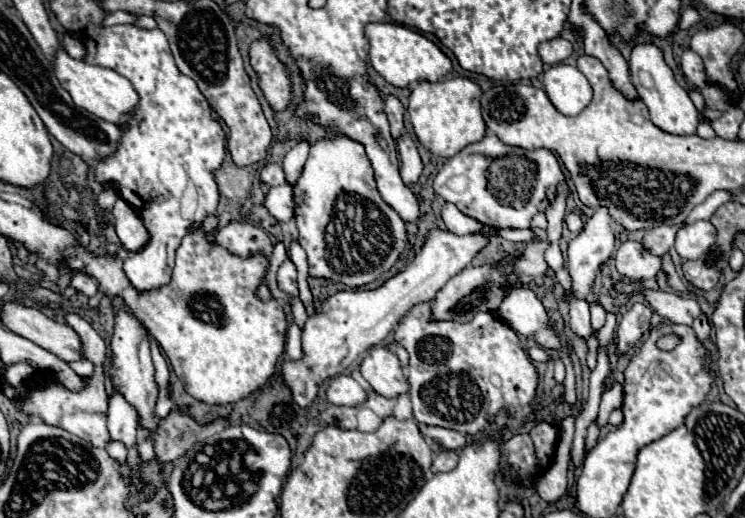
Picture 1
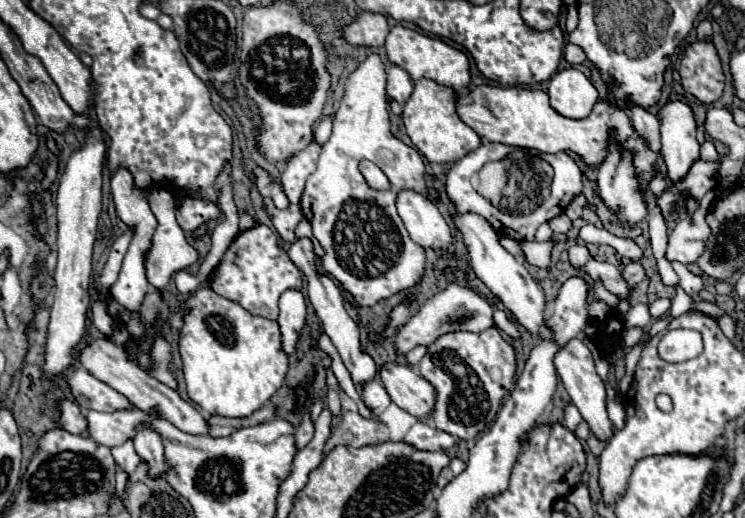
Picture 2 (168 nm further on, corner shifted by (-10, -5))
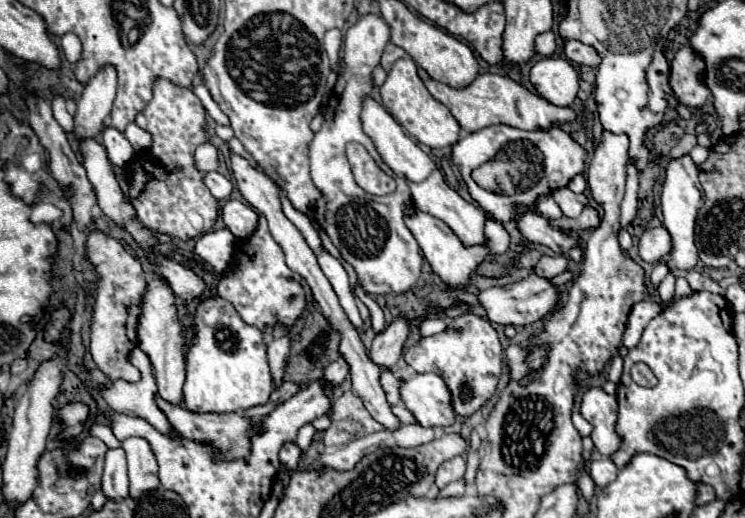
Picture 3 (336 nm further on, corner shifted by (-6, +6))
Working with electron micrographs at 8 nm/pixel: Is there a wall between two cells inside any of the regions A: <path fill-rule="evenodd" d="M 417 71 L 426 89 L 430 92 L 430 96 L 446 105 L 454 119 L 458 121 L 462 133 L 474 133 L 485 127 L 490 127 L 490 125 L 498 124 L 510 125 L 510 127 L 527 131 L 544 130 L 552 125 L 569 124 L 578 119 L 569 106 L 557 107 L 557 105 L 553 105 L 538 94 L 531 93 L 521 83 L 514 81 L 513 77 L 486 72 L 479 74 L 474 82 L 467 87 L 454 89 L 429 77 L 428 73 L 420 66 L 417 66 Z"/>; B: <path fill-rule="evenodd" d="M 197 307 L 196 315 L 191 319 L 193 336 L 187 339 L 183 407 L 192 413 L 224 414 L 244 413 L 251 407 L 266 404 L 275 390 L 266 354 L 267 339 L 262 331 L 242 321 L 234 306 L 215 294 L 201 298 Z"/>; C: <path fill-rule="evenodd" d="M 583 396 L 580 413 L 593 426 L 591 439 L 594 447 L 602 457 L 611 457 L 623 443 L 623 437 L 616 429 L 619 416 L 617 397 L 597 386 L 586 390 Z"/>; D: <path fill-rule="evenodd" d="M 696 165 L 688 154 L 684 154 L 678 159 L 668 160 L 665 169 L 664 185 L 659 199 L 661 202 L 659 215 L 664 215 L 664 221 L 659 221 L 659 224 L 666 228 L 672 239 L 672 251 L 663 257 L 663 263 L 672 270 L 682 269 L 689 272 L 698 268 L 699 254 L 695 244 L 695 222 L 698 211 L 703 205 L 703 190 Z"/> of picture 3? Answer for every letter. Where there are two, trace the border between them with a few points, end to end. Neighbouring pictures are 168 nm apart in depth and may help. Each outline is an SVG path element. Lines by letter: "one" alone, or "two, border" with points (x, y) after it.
A: one
B: one
C: one
D: one

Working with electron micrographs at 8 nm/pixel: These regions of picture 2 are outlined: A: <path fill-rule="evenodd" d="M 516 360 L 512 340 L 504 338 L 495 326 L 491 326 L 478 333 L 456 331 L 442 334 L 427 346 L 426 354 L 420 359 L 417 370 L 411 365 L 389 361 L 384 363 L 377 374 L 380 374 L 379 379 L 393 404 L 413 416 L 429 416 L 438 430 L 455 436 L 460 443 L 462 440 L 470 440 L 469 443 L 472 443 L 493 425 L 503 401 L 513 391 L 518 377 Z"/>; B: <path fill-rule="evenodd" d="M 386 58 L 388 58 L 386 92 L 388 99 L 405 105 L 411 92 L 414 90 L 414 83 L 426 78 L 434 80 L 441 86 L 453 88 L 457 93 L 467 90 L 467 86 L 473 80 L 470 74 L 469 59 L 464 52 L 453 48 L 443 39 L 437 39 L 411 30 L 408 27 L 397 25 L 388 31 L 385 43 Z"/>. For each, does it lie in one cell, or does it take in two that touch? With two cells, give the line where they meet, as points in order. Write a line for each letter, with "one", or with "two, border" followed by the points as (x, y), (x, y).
A: two, border (417, 369), (434, 390), (435, 402), (429, 415)
B: two, border (389, 64), (401, 67), (413, 83)

